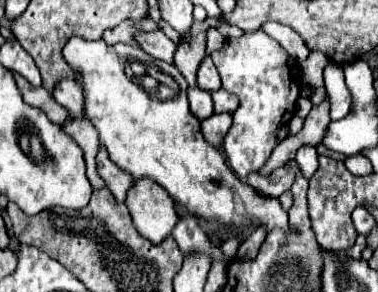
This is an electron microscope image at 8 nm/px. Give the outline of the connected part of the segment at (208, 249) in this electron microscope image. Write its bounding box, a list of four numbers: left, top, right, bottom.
[171,216,223,260]

